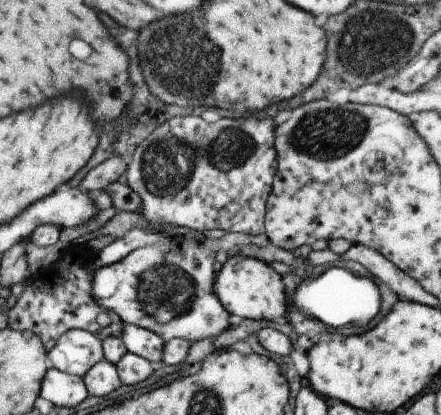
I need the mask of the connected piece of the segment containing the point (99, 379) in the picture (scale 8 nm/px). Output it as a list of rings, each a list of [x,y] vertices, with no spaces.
[[[104,359],[94,363],[81,378],[88,396],[104,397],[121,384],[115,365]]]

